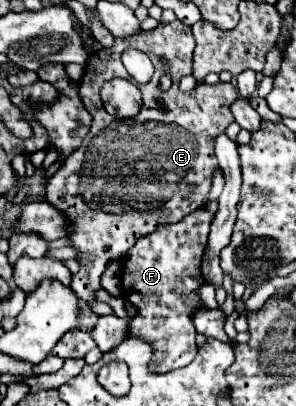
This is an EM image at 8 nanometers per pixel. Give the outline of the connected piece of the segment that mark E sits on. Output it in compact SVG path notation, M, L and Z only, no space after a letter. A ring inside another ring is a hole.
M177 19L171 25L159 25L155 33L151 31L151 33L137 33L127 38L116 37L111 51L109 48L102 48L87 59L85 77L81 79L79 93L85 107L93 115L93 127L89 135L83 139L81 149L75 151L63 163L63 167L47 181L45 189L47 203L51 203L55 209L61 209L61 213L69 221L67 237L71 239L71 247L79 253L77 255L79 273L73 275L71 289L79 299L81 317L77 329L61 337L61 343L57 343L55 353L73 353L73 357L85 357L85 353L95 347L95 341L91 339L91 329L97 323L99 315L91 311L89 303L95 299L93 291L101 287L99 279L107 267L107 261L113 257L123 257L125 251L129 251L129 247L133 247L133 243L141 235L149 235L149 231L153 231L157 225L181 221L191 211L205 207L209 199L211 175L213 167L217 167L213 143L215 137L223 133L223 129L215 127L221 121L225 123L225 129L229 123L233 123L229 107L235 99L239 99L239 93L230 82L221 81L215 85L202 83L197 90L189 92L179 91L179 79L191 75L193 71L193 49L195 43L191 27L187 27ZM145 39L157 39L157 41L145 41ZM128 48L145 51L155 63L155 75L151 83L137 85L141 89L143 101L137 121L113 119L103 109L99 99L103 83L117 77L129 79L129 73L121 63L122 53ZM161 59L165 59L167 63L161 63ZM165 71L173 75L173 84L168 91L161 91L159 77ZM155 97L161 97L165 101L167 113L157 111ZM139 121L151 121L151 123L139 123ZM135 171L139 173L139 177L133 177L131 183L129 181L111 183L113 179L128 176L127 173L135 175ZM189 183L197 185L195 193L189 197L191 203L187 199L181 199L179 195L179 191L183 191Z

